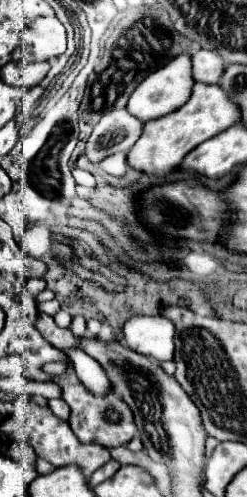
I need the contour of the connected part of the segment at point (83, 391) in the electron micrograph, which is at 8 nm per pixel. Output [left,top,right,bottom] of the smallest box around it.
[50,367,136,449]

